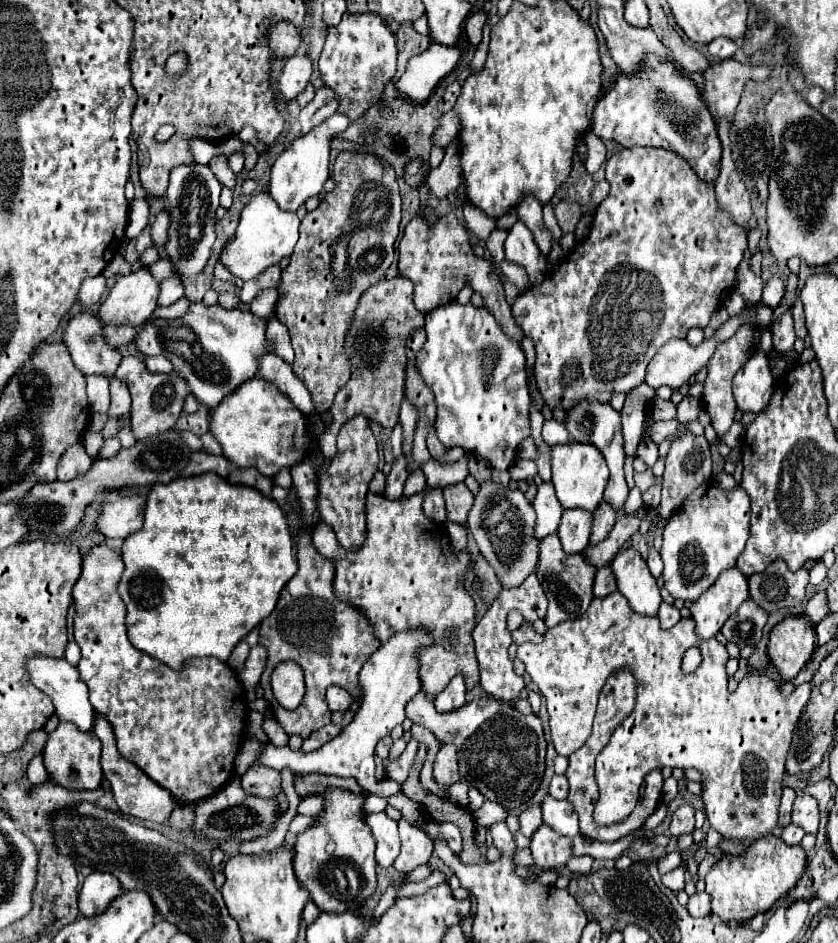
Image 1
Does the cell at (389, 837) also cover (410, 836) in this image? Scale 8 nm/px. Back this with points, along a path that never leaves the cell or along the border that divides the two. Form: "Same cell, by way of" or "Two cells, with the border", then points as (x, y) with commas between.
Two cells, with the border (393, 866), (393, 863), (397, 860), (397, 857), (401, 852), (401, 840), (398, 830), (398, 823)

